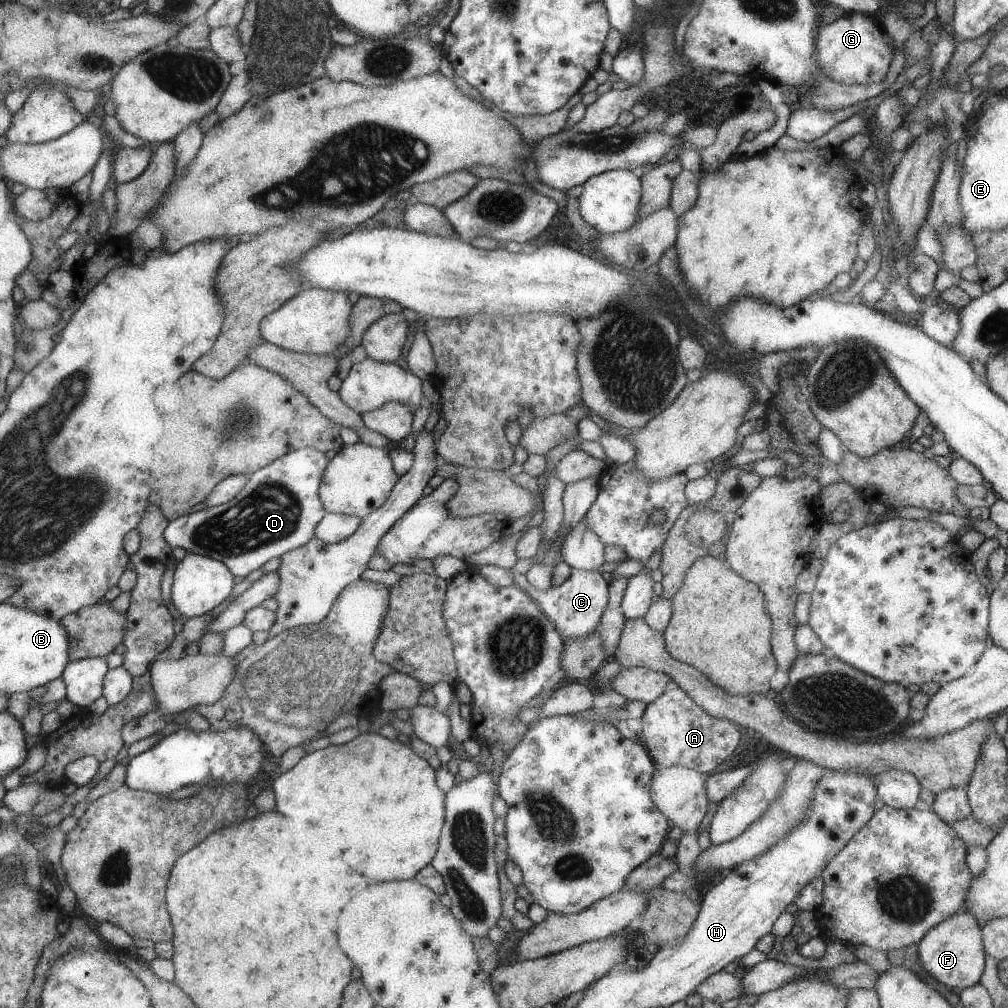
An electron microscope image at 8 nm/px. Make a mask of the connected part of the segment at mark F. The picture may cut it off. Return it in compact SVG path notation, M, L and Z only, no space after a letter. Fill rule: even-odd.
M959 910L931 927L917 943L916 951L918 962L923 970L947 988L963 990L965 987L978 983L985 970L982 931L975 916L971 916L971 912L965 912L965 910Z

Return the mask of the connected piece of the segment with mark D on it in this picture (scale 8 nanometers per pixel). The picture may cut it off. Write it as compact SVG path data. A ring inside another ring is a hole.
M298 448L288 452L273 463L247 474L247 482L227 502L191 514L179 515L171 520L169 526L165 528L167 544L172 548L183 548L186 552L222 561L233 575L245 578L251 570L263 566L270 558L285 555L287 551L314 538L315 527L327 513L322 500L319 500L318 489L327 463L324 454L312 448Z

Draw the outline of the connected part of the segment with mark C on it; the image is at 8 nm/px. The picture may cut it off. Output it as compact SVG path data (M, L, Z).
M571 569L564 582L557 588L546 591L535 589L531 586L524 575L512 570L513 583L523 592L527 592L533 600L536 600L541 610L547 614L547 618L560 630L563 640L577 640L593 632L598 625L601 613L608 599L608 582L606 582L597 571L585 571Z

